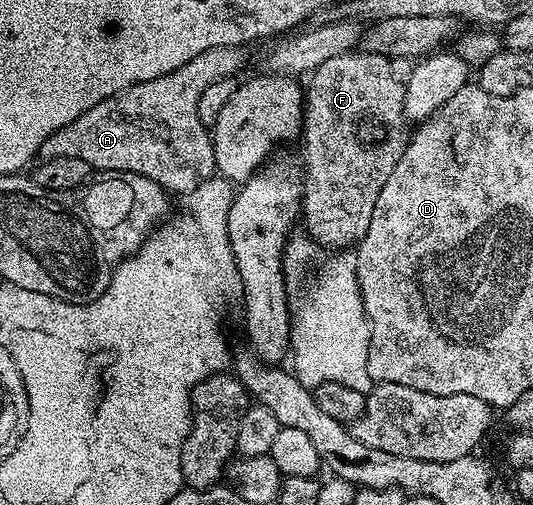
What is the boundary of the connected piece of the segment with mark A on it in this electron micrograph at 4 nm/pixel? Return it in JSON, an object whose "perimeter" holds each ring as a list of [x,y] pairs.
{"perimeter":[[[246,47],[208,49],[164,77],[137,83],[118,95],[100,101],[100,105],[92,105],[92,109],[80,113],[80,117],[76,117],[72,125],[64,125],[64,129],[52,133],[48,141],[40,145],[37,158],[44,160],[80,157],[88,161],[90,168],[98,173],[125,173],[148,177],[170,193],[189,193],[196,190],[201,183],[215,178],[216,175],[214,141],[211,132],[199,121],[197,115],[200,97],[203,96],[204,89],[213,82],[237,76],[237,71],[246,63],[246,53]]]}

